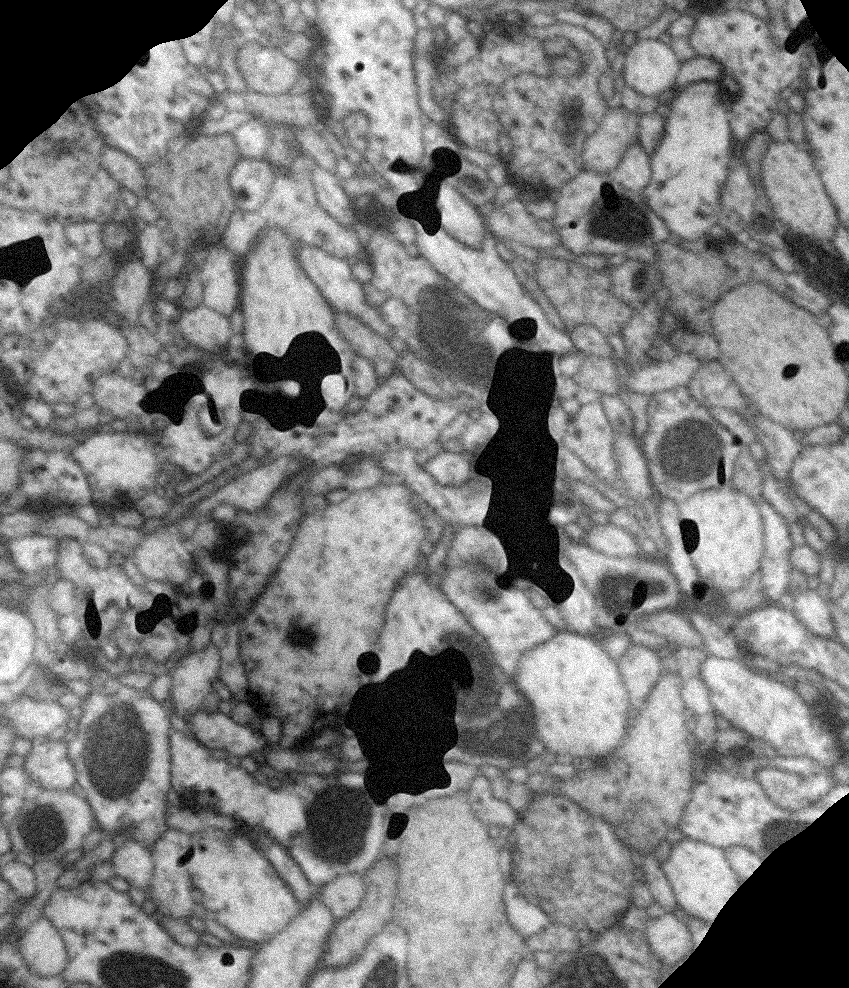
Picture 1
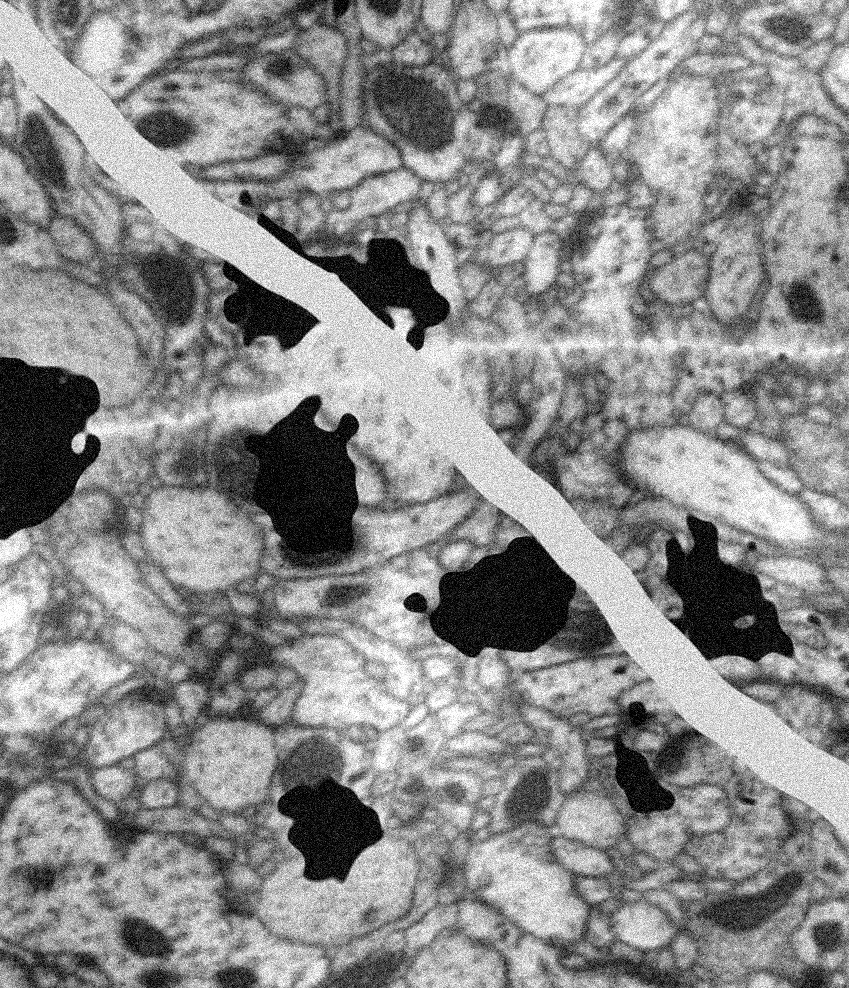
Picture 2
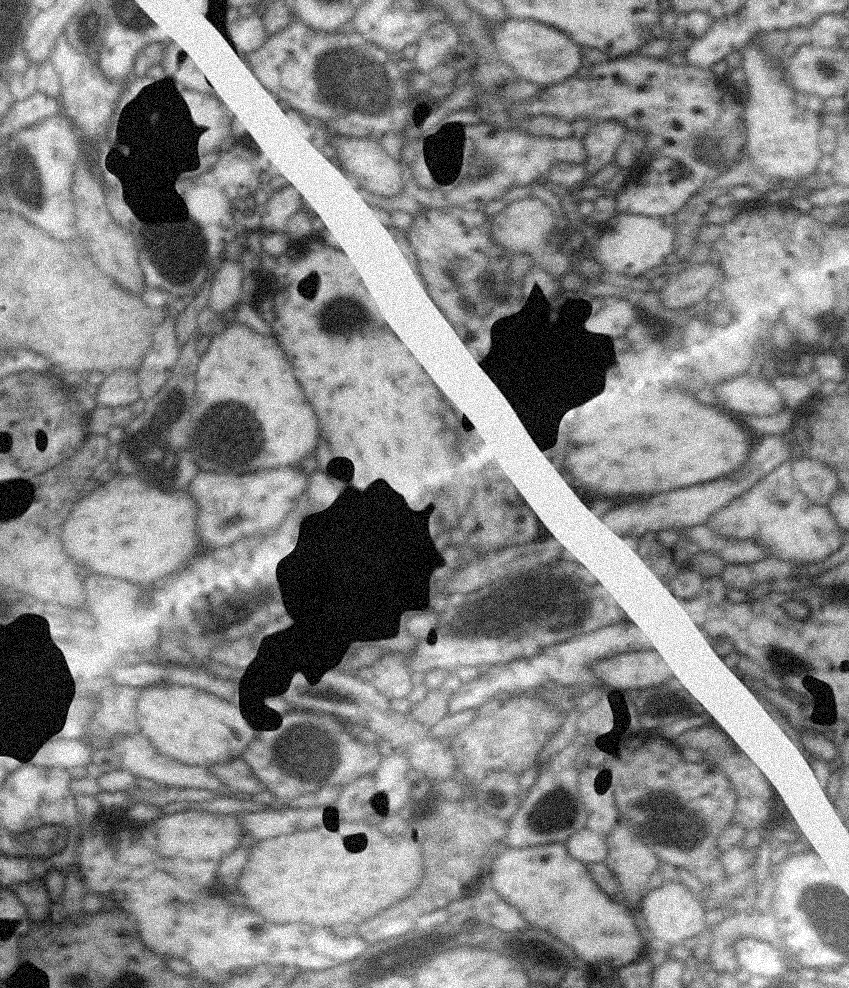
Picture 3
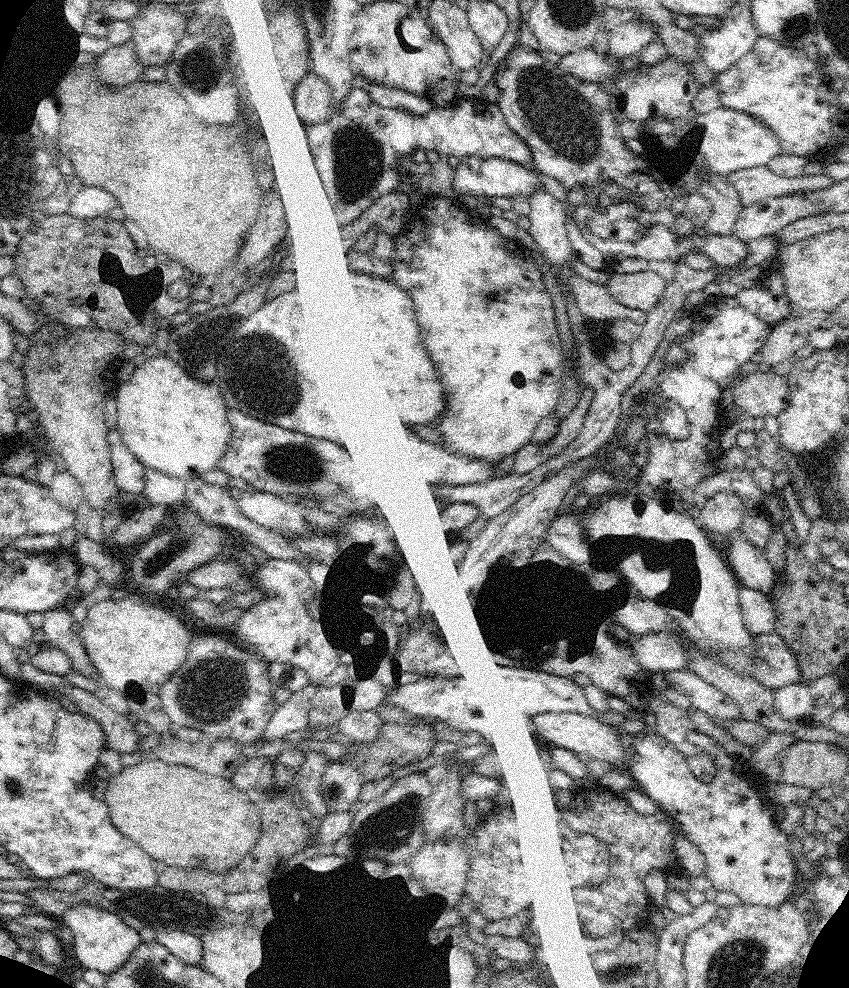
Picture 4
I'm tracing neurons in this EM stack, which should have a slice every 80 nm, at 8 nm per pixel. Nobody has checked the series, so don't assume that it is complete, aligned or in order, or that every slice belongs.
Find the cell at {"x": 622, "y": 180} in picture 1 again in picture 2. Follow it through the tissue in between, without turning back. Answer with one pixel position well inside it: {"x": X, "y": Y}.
{"x": 586, "y": 861}

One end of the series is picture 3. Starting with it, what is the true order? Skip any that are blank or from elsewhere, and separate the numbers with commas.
3, 1, 4, 2

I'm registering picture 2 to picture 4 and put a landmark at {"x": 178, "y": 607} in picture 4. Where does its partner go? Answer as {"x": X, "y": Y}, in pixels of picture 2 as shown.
{"x": 253, "y": 710}

